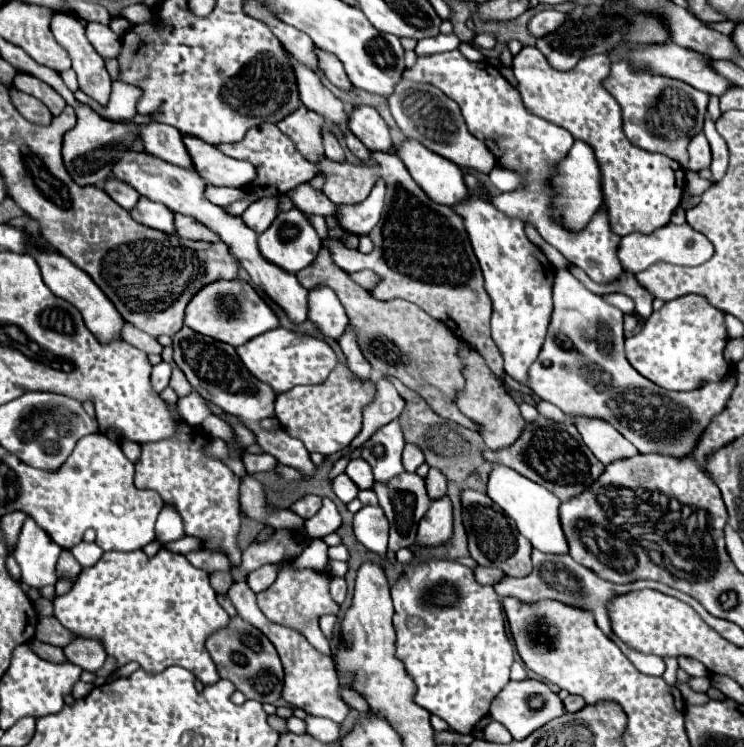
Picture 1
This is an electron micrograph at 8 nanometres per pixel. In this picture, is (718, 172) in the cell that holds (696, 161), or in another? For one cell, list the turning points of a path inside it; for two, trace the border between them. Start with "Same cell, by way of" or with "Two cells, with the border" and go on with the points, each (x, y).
Two cells, with the border (702, 133), (705, 134), (705, 136), (707, 137), (707, 140), (710, 144), (710, 149), (712, 150), (712, 162), (710, 168)

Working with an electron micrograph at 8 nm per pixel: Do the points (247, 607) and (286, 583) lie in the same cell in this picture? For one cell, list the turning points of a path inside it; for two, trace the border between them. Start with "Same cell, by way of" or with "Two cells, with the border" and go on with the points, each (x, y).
Two cells, with the border (256, 595), (257, 606), (259, 606), (261, 612), (271, 622), (297, 630), (304, 637)

